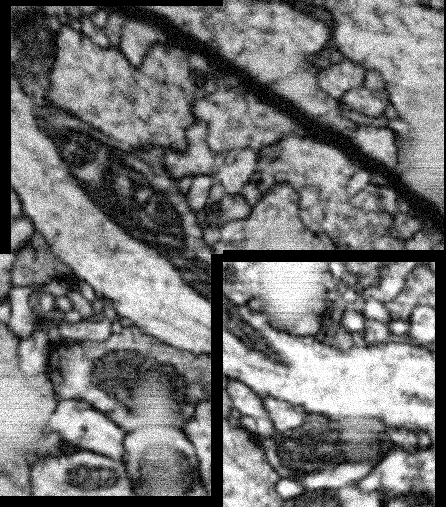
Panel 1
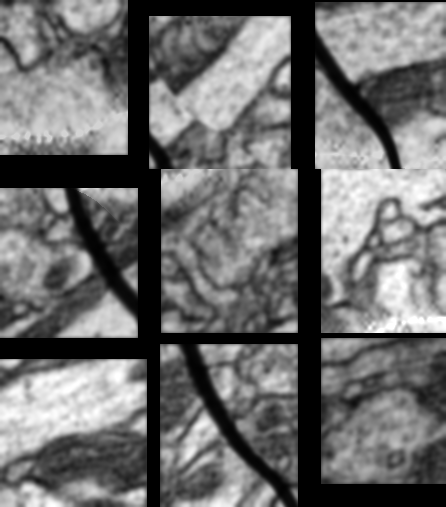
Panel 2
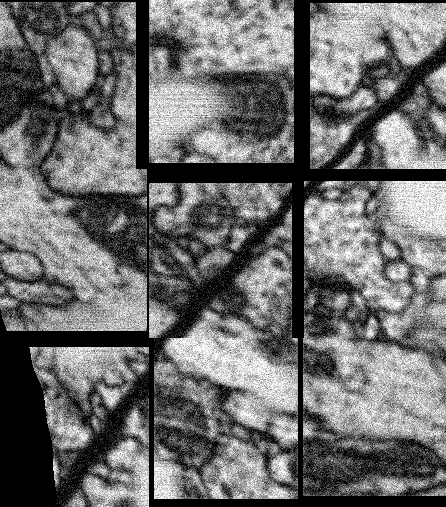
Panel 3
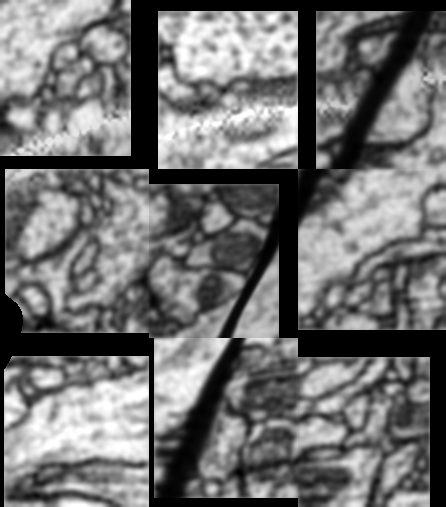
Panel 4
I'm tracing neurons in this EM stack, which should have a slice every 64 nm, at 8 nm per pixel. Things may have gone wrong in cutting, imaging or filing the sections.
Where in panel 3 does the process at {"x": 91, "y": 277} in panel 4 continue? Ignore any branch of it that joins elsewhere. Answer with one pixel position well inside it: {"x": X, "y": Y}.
{"x": 396, "y": 271}

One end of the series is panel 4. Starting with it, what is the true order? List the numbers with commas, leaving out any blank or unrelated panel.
4, 3, 2, 1

